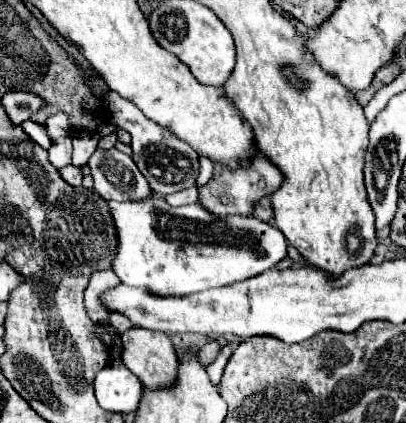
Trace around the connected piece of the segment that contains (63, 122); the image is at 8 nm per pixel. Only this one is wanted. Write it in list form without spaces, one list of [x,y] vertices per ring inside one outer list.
[[[55,114],[55,116],[51,116],[51,118],[45,122],[45,128],[47,128],[47,134],[49,134],[51,140],[57,140],[57,138],[65,136],[67,130],[69,130],[67,116],[65,116],[65,114]]]

